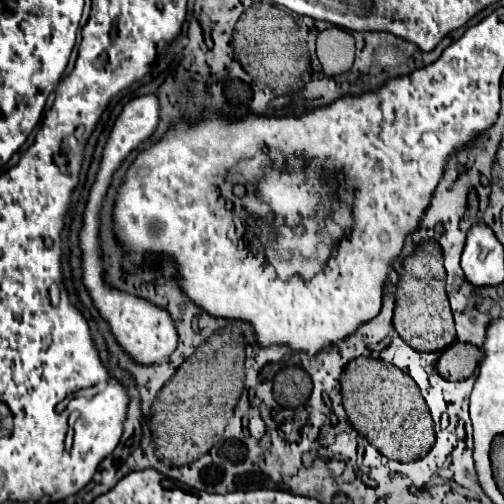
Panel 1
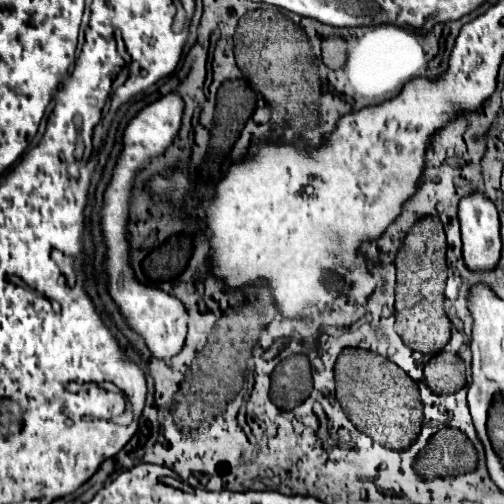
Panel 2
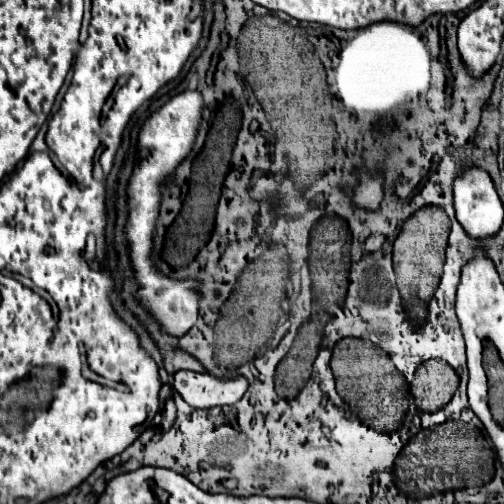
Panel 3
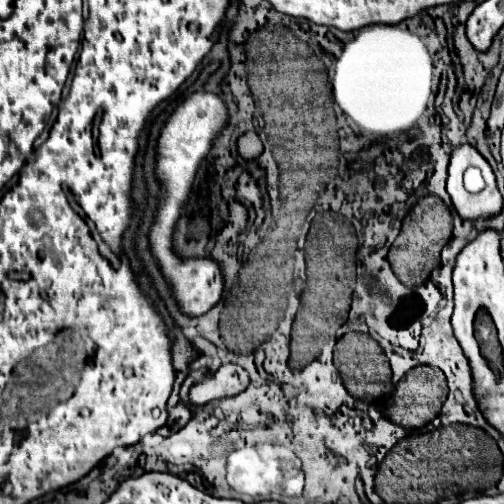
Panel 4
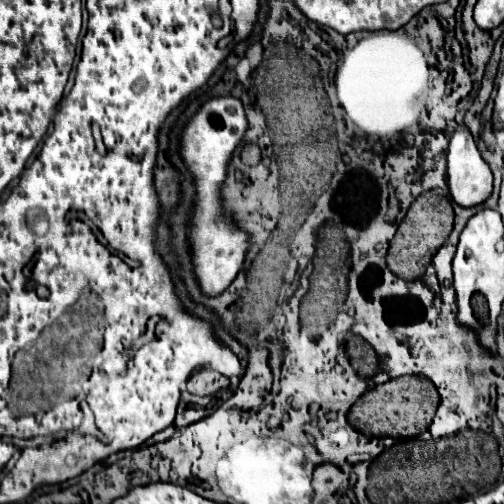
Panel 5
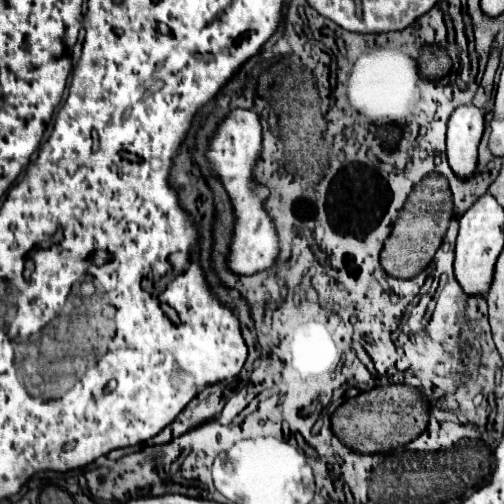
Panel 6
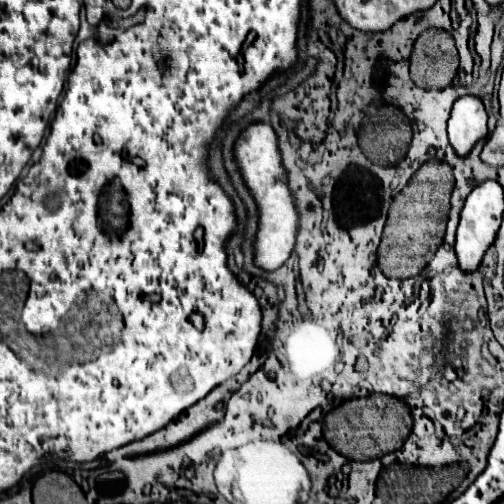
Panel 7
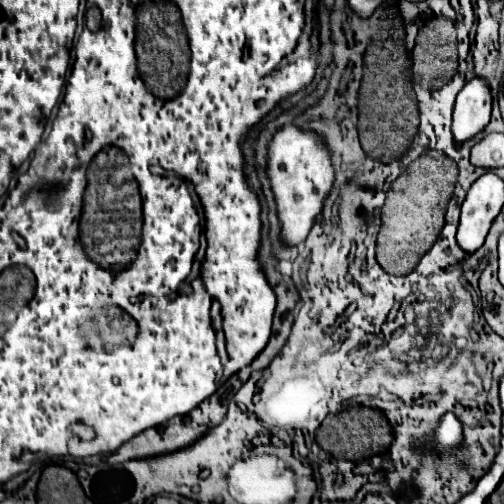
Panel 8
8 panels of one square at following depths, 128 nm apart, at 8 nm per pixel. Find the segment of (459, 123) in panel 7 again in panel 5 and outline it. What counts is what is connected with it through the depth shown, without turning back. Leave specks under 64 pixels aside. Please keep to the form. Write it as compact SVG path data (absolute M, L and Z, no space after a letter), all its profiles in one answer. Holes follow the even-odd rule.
M462 124L462 128L454 130L450 138L450 148L448 148L448 186L450 186L450 196L456 204L460 206L476 206L482 204L488 194L492 192L492 172L484 158L480 156L480 150L476 146L476 140L472 132Z

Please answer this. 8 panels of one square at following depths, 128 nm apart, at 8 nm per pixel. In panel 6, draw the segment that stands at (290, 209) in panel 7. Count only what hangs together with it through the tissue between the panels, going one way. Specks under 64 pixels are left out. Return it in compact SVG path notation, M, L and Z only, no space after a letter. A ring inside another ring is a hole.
M234 110L216 130L210 148L208 160L228 190L234 212L236 212L236 230L232 236L228 264L236 274L256 274L272 268L280 254L280 238L276 224L268 210L264 210L264 200L268 200L268 188L254 178L254 168L262 152L262 124L260 116L252 110Z

